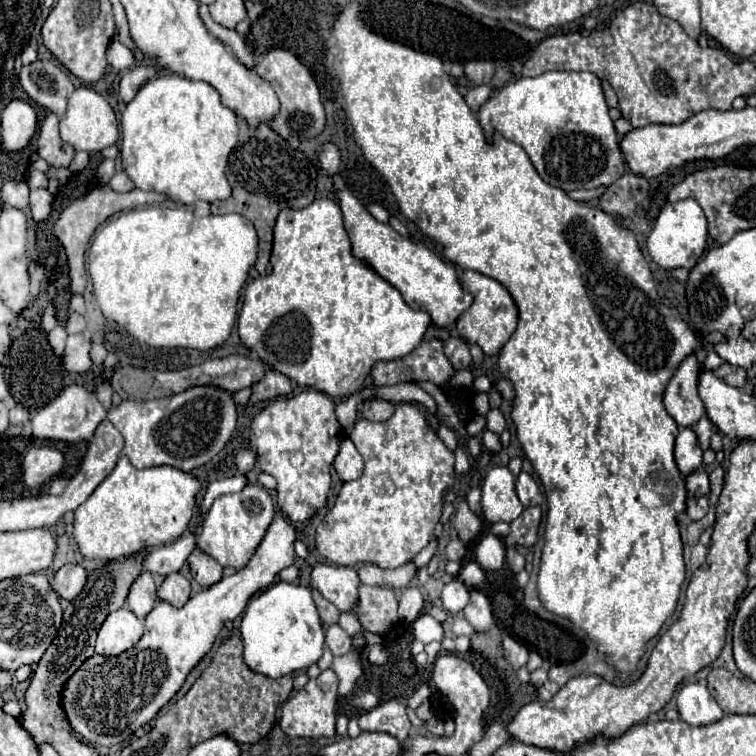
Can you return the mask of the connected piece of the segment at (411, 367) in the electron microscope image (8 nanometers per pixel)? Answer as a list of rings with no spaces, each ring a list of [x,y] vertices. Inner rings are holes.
[[[431,339],[421,341],[419,347],[403,359],[397,361],[381,361],[371,369],[371,377],[375,385],[395,385],[401,381],[431,381],[437,387],[445,387],[445,383],[455,375],[453,365],[443,353],[443,341]]]

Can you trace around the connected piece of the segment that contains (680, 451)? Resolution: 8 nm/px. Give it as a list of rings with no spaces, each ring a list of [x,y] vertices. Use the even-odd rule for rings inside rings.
[[[685,427],[679,431],[675,441],[675,461],[683,475],[697,471],[703,463],[703,449],[699,447],[697,435],[693,429]]]

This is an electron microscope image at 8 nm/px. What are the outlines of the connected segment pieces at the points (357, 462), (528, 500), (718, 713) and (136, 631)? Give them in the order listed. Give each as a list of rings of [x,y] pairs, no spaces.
[[[347,437],[343,439],[341,443],[341,449],[333,461],[333,467],[337,471],[337,475],[343,479],[343,481],[351,481],[351,479],[357,479],[361,473],[363,473],[363,457],[359,455],[359,451],[355,449],[353,441]]]
[[[521,471],[515,485],[517,485],[517,497],[519,497],[519,501],[525,507],[529,507],[529,505],[541,505],[543,495],[541,495],[539,485],[533,481],[531,475],[527,475],[525,471]]]
[[[687,683],[677,695],[677,711],[689,725],[711,725],[723,717],[721,707],[705,685]]]
[[[121,607],[105,617],[97,635],[95,653],[119,655],[131,649],[141,639],[143,633],[145,633],[143,621],[137,619],[137,615],[131,613],[127,607]]]

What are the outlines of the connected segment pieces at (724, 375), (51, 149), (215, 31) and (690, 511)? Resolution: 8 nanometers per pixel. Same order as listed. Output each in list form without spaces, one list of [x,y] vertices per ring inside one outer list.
[[[723,363],[715,373],[717,373],[723,381],[727,381],[729,385],[733,385],[733,387],[743,387],[743,385],[745,385],[745,379],[747,379],[745,369],[733,367],[733,365],[729,365],[729,363]]]
[[[49,113],[39,131],[39,157],[45,159],[51,167],[69,167],[73,155],[75,155],[75,149],[71,145],[65,147],[65,143],[59,137],[57,115]]]
[[[199,3],[199,17],[201,17],[201,21],[205,23],[207,31],[209,31],[211,35],[215,35],[217,39],[221,39],[225,45],[229,45],[231,51],[233,51],[233,55],[235,55],[235,57],[237,57],[247,69],[253,69],[253,67],[255,67],[253,53],[245,47],[243,39],[241,39],[233,29],[225,29],[225,27],[217,25],[217,23],[209,17],[209,13],[207,13],[207,5],[205,5],[205,3]]]
[[[691,497],[687,499],[687,515],[693,519],[693,521],[699,521],[707,515],[707,509],[709,509],[709,497]]]

